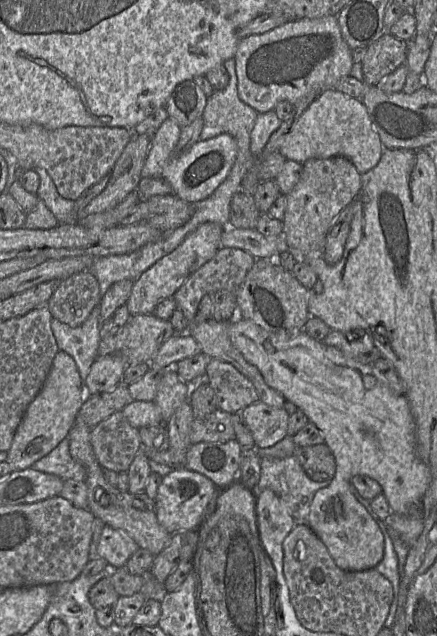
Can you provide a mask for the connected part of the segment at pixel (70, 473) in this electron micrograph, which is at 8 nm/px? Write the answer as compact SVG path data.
M65 438L49 454L35 462L32 467L39 472L55 474L63 480L85 481L85 467L70 454L69 439Z

